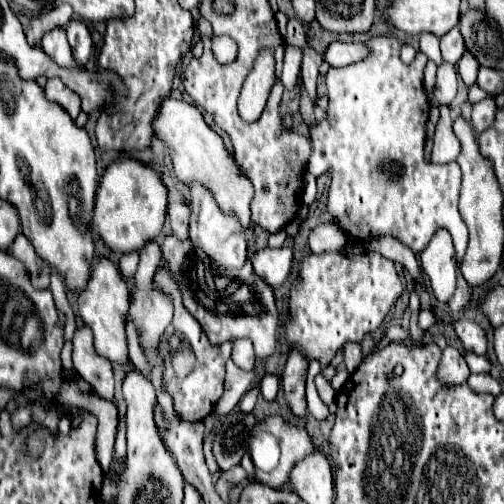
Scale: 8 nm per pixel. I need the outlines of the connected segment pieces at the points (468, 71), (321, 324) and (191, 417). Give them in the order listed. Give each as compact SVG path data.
M465 52L463 58L459 60L459 76L463 78L463 82L465 82L467 86L475 84L475 80L477 80L477 70L479 70L477 58L473 58L473 54Z
M343 252L321 256L309 254L301 264L299 276L303 282L299 286L291 286L291 322L287 326L287 340L309 358L321 360L323 368L329 366L331 358L343 348L345 342L361 342L367 334L373 334L403 294L403 284L397 276L395 264L379 252L367 252L357 260L347 260Z
M161 268L155 276L157 284L165 288L167 292L175 294L175 316L173 322L167 326L165 334L159 342L159 356L163 360L163 390L171 394L173 408L177 408L177 414L183 416L183 420L189 422L201 422L205 416L209 416L223 396L223 384L225 384L225 362L231 356L231 344L213 346L203 330L199 328L197 320L191 316L191 312L183 306L181 298L181 286L169 272L169 268Z

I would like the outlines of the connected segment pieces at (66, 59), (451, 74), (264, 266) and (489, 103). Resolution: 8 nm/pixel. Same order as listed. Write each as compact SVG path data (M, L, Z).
M55 28L49 34L43 36L43 46L45 52L61 66L69 66L69 70L79 70L85 68L81 62L73 60L73 50L69 50L69 42L67 42L67 34L63 28Z
M441 64L437 68L437 84L435 84L435 104L451 104L457 94L457 72L453 64Z
M261 248L253 260L255 274L261 276L269 286L283 288L289 282L293 266L293 248Z
M491 96L485 98L485 100L481 100L479 104L473 106L473 118L471 118L471 124L473 124L473 128L475 128L477 134L493 124L495 112L497 112L497 104L495 104L495 98L491 98Z

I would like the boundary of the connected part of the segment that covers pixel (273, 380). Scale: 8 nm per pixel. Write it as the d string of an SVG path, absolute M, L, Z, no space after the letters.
M265 374L263 380L261 380L261 394L263 394L263 398L265 400L275 400L275 396L279 392L279 386L281 386L281 382L279 382L277 376Z

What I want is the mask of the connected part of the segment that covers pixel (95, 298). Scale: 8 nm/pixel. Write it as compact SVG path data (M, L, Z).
M99 258L91 268L91 276L85 288L79 292L79 316L83 324L87 324L93 330L97 354L119 364L127 364L129 358L127 340L125 340L125 316L129 304L131 304L131 296L117 266L109 258Z

